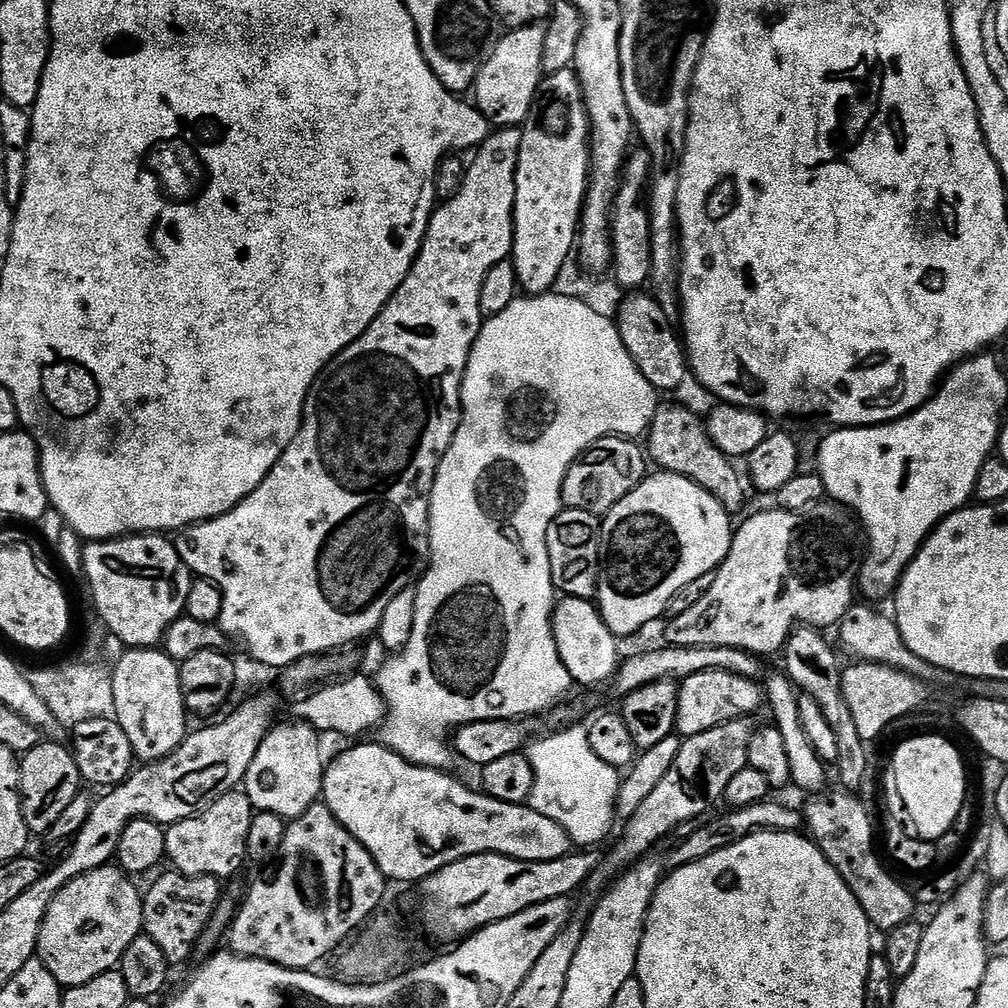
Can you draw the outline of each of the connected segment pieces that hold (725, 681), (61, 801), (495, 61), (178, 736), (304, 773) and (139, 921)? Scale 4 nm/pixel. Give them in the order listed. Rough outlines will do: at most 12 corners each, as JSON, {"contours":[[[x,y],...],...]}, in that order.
{"contours":[[[710,670],[679,681],[674,728],[697,736],[765,703],[752,678]],[[71,747],[19,757],[22,818],[43,837],[81,795]],[[545,29],[505,31],[476,75],[475,103],[523,125],[540,91]],[[159,647],[114,664],[116,721],[133,757],[169,756],[190,731],[180,664]],[[277,723],[242,785],[288,822],[321,799],[326,760],[310,724]],[[95,868],[50,902],[36,951],[65,989],[113,971],[144,897]]]}

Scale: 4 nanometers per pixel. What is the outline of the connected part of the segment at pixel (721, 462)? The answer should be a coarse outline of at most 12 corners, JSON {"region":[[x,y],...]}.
{"region":[[657,407],[646,456],[729,514],[744,504],[733,461],[688,408]]}

